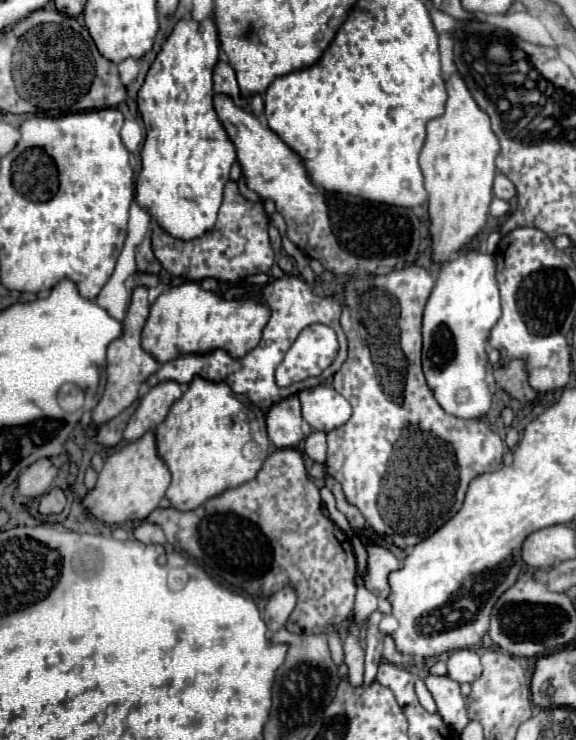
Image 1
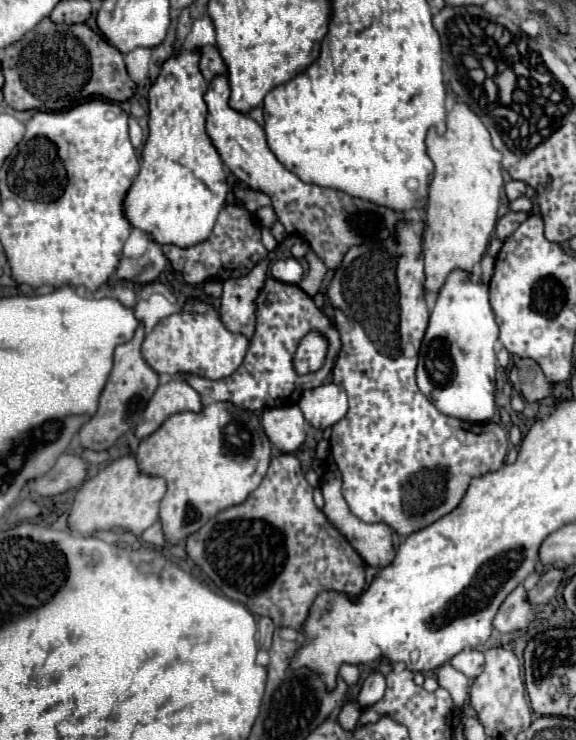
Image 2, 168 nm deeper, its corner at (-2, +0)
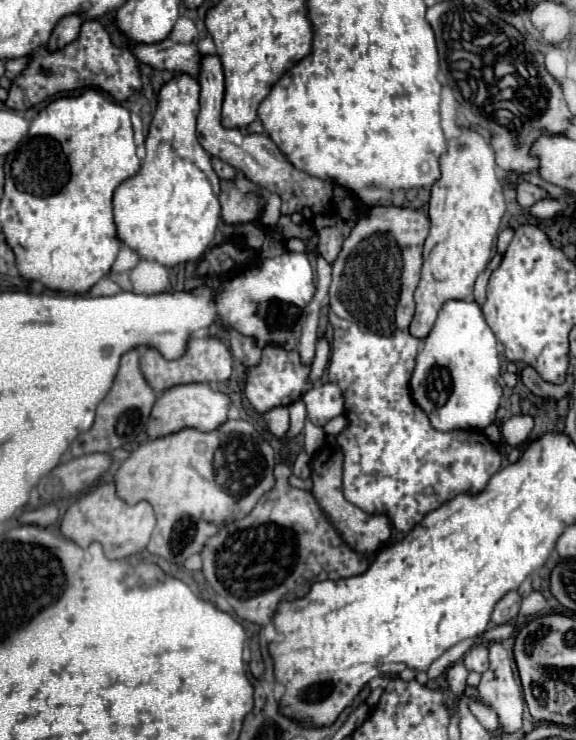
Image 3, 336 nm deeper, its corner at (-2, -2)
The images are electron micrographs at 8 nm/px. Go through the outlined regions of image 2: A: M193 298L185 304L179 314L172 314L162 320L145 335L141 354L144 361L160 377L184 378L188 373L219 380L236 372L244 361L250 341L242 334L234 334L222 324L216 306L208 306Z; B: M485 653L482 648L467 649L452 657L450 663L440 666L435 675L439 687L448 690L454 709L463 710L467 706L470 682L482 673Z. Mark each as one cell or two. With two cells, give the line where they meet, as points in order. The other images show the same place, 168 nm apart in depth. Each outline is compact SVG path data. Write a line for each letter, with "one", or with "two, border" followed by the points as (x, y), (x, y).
A: one
B: two, border (448, 663), (460, 671), (471, 680)

